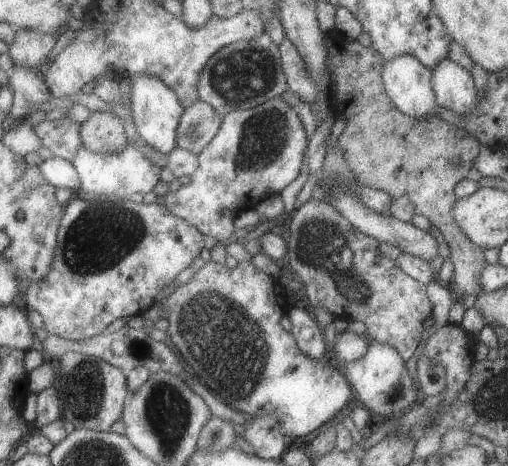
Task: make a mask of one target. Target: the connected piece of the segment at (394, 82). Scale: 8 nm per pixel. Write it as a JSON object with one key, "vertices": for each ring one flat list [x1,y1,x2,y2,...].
{"vertices":[[403,54,392,60,385,60,381,77,389,99,401,113,414,118,427,118,435,115,439,105,432,88,432,71,419,63,415,57]]}

